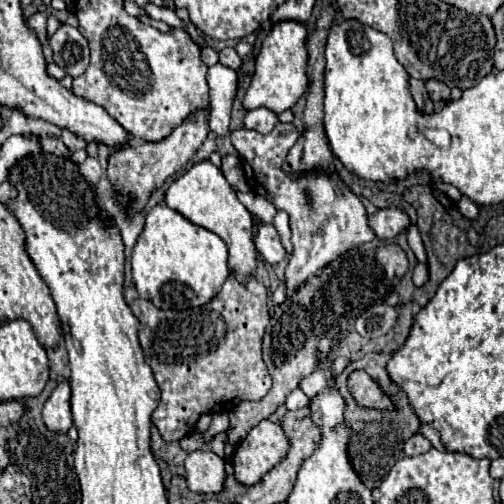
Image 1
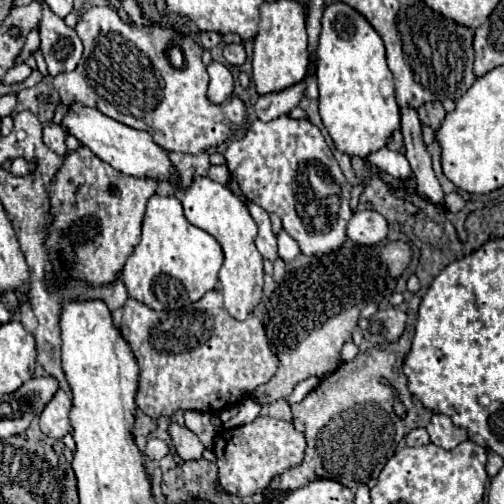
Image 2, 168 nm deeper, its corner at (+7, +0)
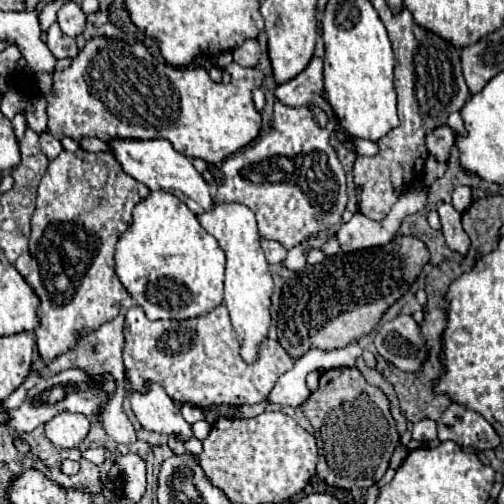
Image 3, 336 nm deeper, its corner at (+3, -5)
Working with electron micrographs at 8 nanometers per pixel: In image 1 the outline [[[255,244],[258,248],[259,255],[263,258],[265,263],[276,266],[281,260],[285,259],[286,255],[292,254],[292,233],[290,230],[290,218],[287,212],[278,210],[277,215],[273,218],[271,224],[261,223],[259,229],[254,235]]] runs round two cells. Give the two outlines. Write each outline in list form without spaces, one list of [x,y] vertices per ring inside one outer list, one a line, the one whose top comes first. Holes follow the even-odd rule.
[[[278,210],[277,215],[273,218],[272,224],[277,229],[277,233],[280,236],[281,242],[287,252],[287,255],[292,254],[292,233],[290,230],[290,218],[287,212]]]
[[[261,223],[259,229],[255,232],[254,239],[259,255],[265,263],[269,263],[274,267],[285,259],[287,252],[277,233],[277,229],[272,223]]]

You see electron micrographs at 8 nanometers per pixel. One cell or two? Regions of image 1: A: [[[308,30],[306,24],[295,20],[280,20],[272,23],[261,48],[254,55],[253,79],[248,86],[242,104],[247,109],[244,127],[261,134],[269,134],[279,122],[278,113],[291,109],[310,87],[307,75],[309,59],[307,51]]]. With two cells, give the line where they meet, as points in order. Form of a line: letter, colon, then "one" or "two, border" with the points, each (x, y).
A: two, border (248, 110), (264, 106), (277, 113)

